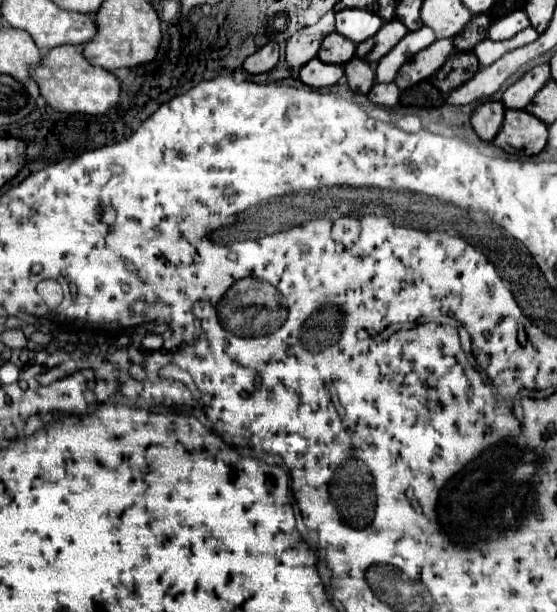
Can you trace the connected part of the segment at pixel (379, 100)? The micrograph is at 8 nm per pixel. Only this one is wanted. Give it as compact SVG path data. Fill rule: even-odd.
M376 82L376 84L372 86L372 90L368 92L368 98L370 98L374 104L378 104L378 106L392 108L392 106L396 106L398 100L400 100L400 90L398 90L398 86L396 86L394 82L390 82L390 84L380 84L380 82Z

